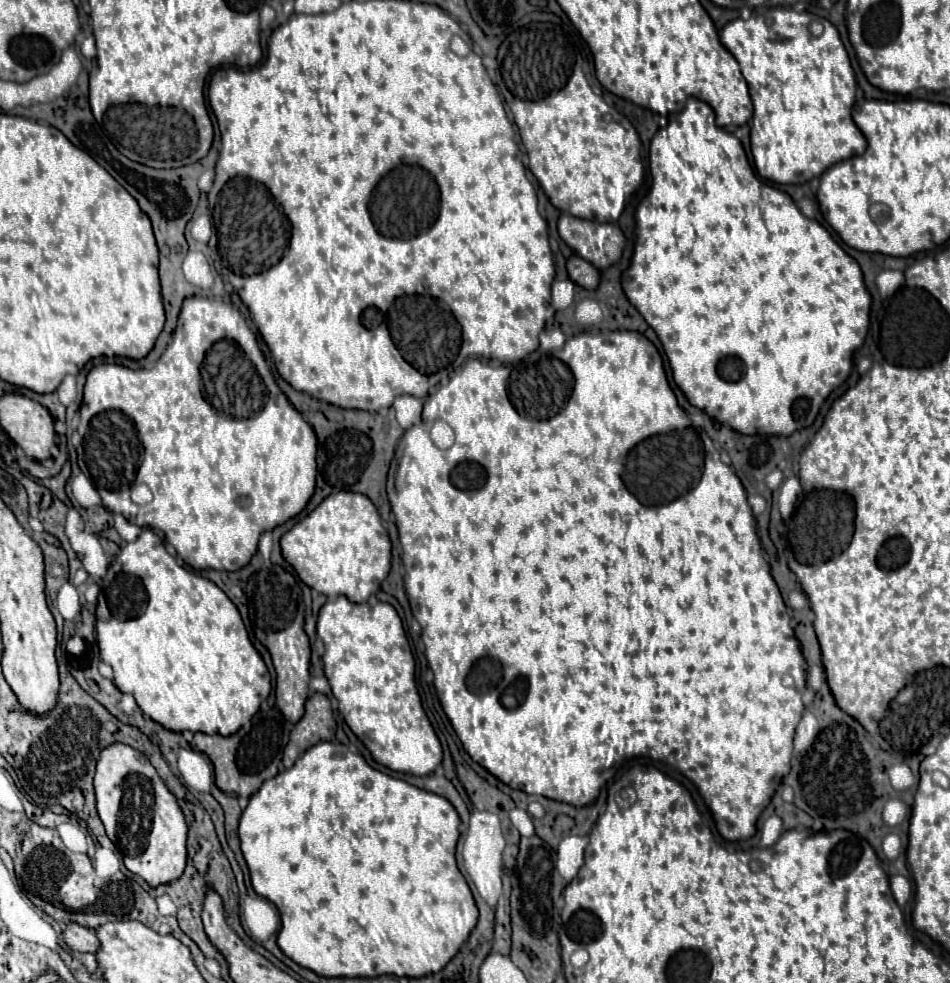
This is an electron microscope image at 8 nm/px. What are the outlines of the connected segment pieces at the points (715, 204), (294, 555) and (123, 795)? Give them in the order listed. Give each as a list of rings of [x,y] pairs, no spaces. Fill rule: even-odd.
[[[689,99],[685,103],[685,109],[655,134],[649,147],[649,173],[651,191],[635,211],[637,241],[631,265],[623,273],[621,287],[629,303],[643,315],[643,319],[649,323],[649,327],[653,327],[659,341],[663,343],[675,383],[693,407],[705,411],[717,423],[727,423],[733,431],[743,435],[757,433],[789,437],[793,431],[811,427],[825,397],[831,393],[831,389],[839,387],[851,373],[853,353],[857,347],[863,345],[867,335],[871,295],[865,289],[863,273],[857,261],[841,249],[841,245],[831,237],[825,227],[801,215],[801,211],[795,207],[793,199],[787,193],[777,191],[775,187],[755,177],[739,139],[715,125],[715,113],[705,101]]]
[[[351,491],[325,497],[315,511],[295,523],[281,537],[281,551],[283,559],[295,569],[295,573],[305,585],[323,595],[345,595],[351,603],[365,603],[379,589],[391,569],[391,541],[385,527],[381,525],[375,505],[369,497]]]
[[[115,743],[101,751],[101,757],[97,761],[97,773],[95,773],[95,795],[97,795],[97,813],[105,825],[107,837],[115,843],[117,851],[123,855],[125,867],[143,877],[149,887],[159,887],[177,881],[187,865],[187,821],[177,805],[175,795],[165,787],[153,765],[147,761],[147,757],[139,751],[135,751],[129,745]]]

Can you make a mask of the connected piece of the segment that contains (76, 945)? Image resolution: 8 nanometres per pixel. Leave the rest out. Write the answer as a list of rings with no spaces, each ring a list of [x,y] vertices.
[[[67,923],[63,927],[63,941],[69,945],[71,951],[81,951],[81,953],[95,953],[99,947],[99,939],[95,937],[93,929],[81,927],[77,923]]]

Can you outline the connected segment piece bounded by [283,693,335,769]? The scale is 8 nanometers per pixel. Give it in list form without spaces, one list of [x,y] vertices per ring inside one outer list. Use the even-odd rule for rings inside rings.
[[[311,693],[311,697],[305,703],[305,715],[289,735],[289,743],[283,751],[283,767],[285,769],[293,767],[293,763],[309,747],[321,741],[331,741],[333,729],[335,729],[335,721],[333,721],[329,699],[321,693]]]

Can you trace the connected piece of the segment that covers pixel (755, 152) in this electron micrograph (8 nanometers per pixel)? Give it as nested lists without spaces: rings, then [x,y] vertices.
[[[775,7],[775,9],[765,9],[765,11],[757,11],[753,13],[747,21],[743,19],[735,19],[731,23],[727,23],[721,31],[721,43],[723,47],[737,59],[737,63],[741,65],[741,73],[747,81],[747,87],[749,87],[749,95],[753,99],[753,119],[751,119],[751,155],[753,155],[753,163],[755,163],[755,169],[759,173],[759,177],[771,181],[771,183],[777,183],[777,185],[799,185],[799,183],[807,183],[809,181],[809,173],[811,173],[811,179],[813,177],[819,177],[827,167],[839,163],[839,161],[845,161],[845,159],[851,159],[853,155],[863,155],[863,151],[867,149],[867,141],[863,137],[863,133],[857,129],[857,125],[853,123],[851,119],[851,107],[853,107],[853,101],[855,101],[855,75],[853,75],[853,69],[851,69],[851,63],[849,63],[849,55],[839,39],[839,33],[837,29],[827,21],[827,19],[821,19],[821,23],[825,25],[825,31],[821,37],[813,37],[809,33],[809,23],[817,19],[815,15],[811,13],[797,13],[793,9],[787,9],[787,7]]]

